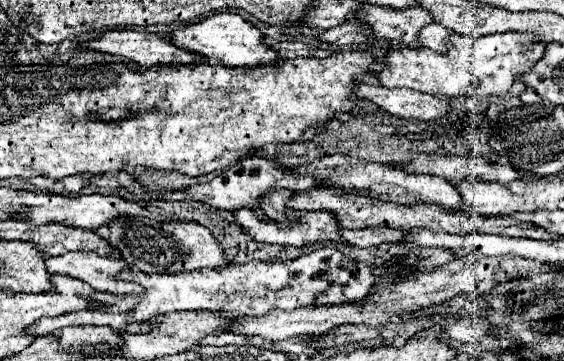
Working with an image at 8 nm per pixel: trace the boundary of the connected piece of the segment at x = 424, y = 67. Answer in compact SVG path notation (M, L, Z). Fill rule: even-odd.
M515 32L489 34L481 38L453 34L449 36L449 52L437 54L429 48L401 48L397 42L389 42L391 52L385 58L383 70L377 74L381 84L387 88L411 88L425 94L441 96L503 96L511 90L515 78L531 70L533 64L543 56L545 44L535 36L523 36ZM521 46L527 46L527 52L521 54Z

